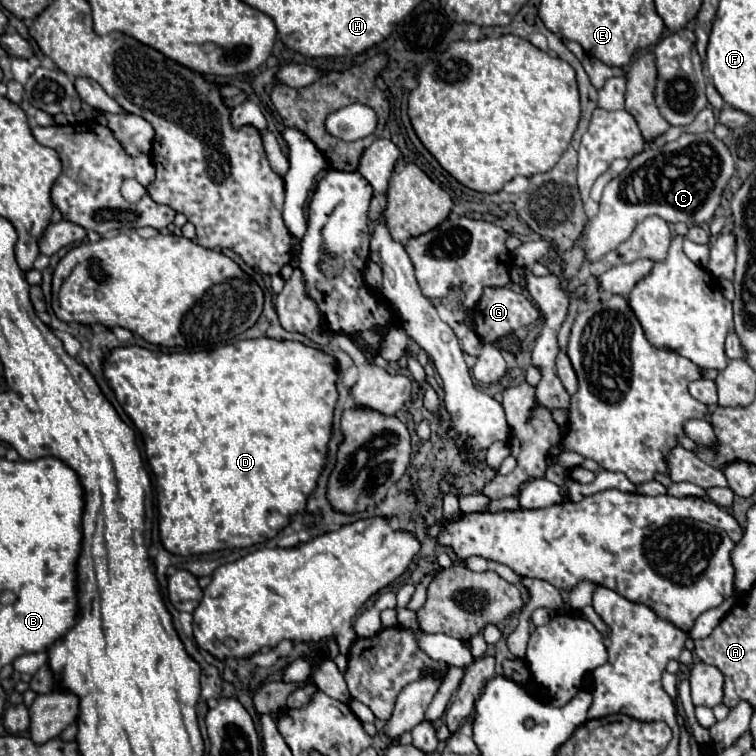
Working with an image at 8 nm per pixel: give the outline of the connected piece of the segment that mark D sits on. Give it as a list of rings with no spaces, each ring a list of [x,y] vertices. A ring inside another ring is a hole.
[[[258,337],[258,339],[244,339],[232,345],[222,345],[212,351],[196,351],[196,353],[154,353],[150,349],[128,345],[118,347],[110,351],[110,355],[104,361],[104,375],[110,381],[110,387],[116,393],[116,399],[120,401],[126,415],[134,421],[134,425],[144,435],[144,447],[146,447],[146,459],[148,465],[156,477],[156,485],[162,493],[158,493],[158,513],[160,513],[160,539],[164,547],[170,553],[178,555],[198,555],[198,553],[210,553],[220,549],[232,549],[232,547],[250,547],[256,543],[264,543],[272,539],[278,531],[270,529],[266,519],[270,511],[276,511],[284,517],[296,515],[304,511],[308,495],[316,489],[318,477],[328,461],[328,441],[332,437],[332,421],[334,421],[334,405],[338,401],[336,391],[336,379],[338,369],[334,363],[334,357],[308,347],[298,341],[282,341],[272,337]]]

